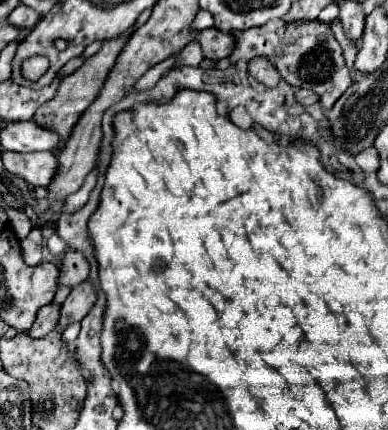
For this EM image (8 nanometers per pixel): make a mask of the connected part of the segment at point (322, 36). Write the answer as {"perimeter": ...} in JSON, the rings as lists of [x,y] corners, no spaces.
{"perimeter":[[[273,19],[271,23],[265,23],[261,27],[253,27],[237,35],[237,47],[231,53],[231,63],[237,63],[239,59],[253,59],[253,57],[267,57],[277,69],[279,75],[293,87],[307,87],[311,91],[317,91],[321,97],[319,103],[323,109],[331,109],[333,103],[347,91],[347,87],[353,83],[349,69],[343,59],[341,45],[337,43],[331,25],[323,21],[293,21],[285,23],[283,19]]]}

